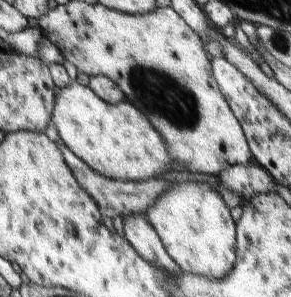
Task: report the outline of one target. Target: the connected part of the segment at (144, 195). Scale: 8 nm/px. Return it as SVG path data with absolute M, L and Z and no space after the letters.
M57 142L65 162L69 164L73 176L77 178L77 182L81 184L81 188L85 188L89 192L89 196L97 202L97 206L101 208L101 214L107 216L107 218L113 218L113 216L127 216L127 214L143 214L157 198L159 194L163 194L171 184L165 182L163 178L153 178L153 180L143 180L143 182L123 182L123 180L111 180L111 178L105 178L101 174L97 174L95 170L91 170L83 160L79 160L67 146L63 146L61 142Z

